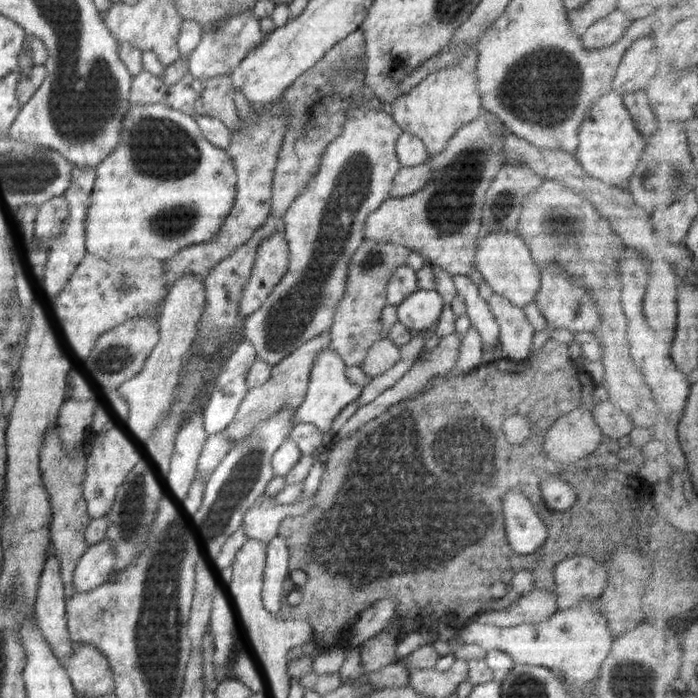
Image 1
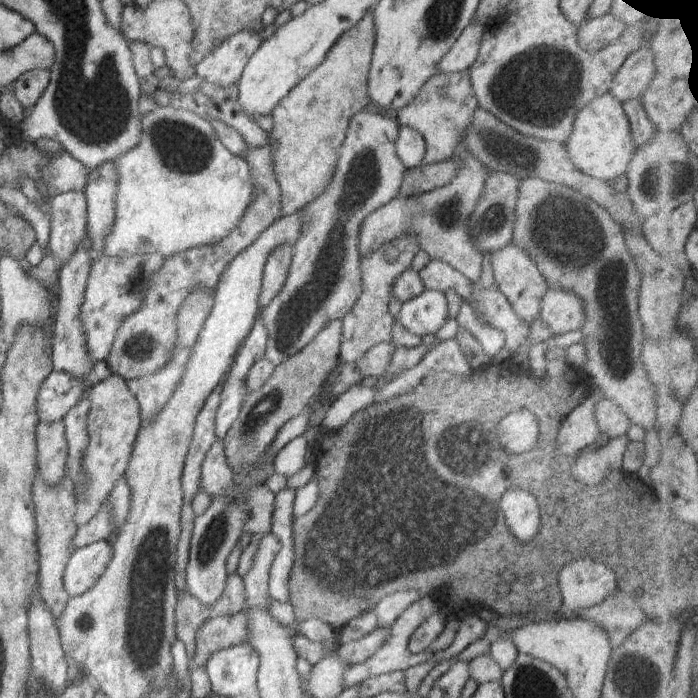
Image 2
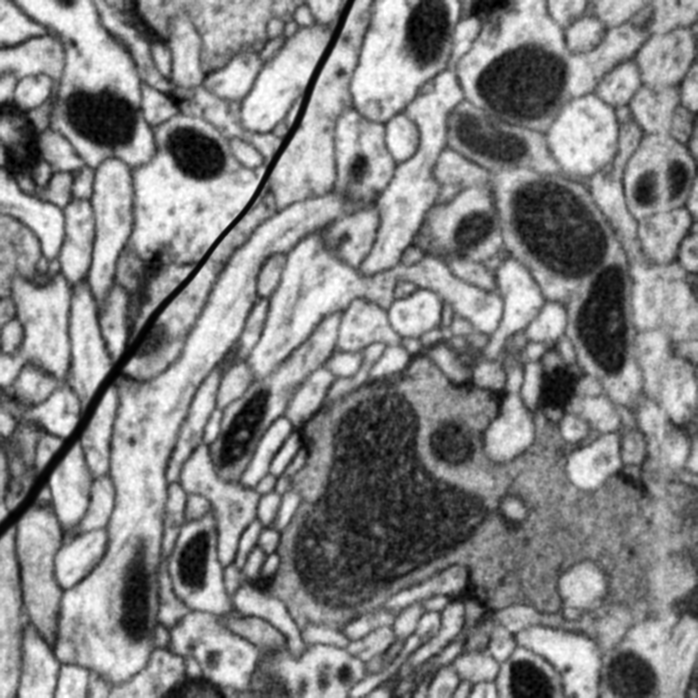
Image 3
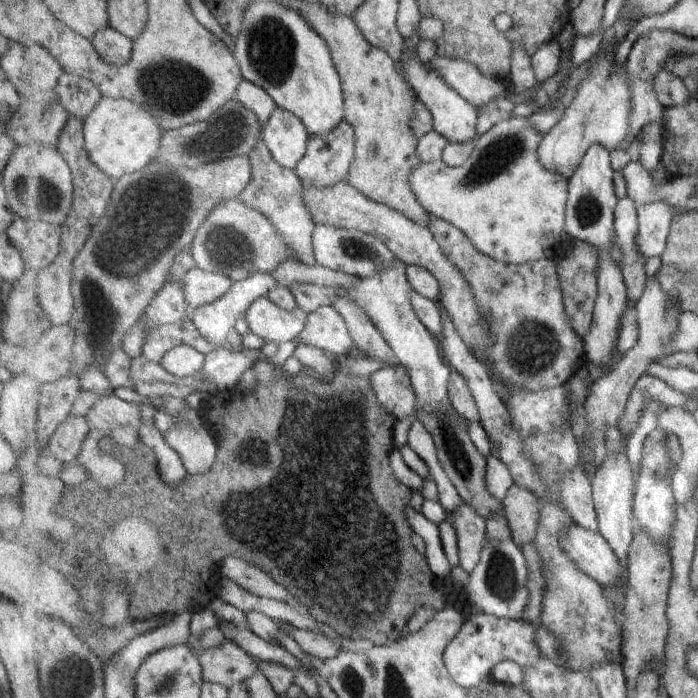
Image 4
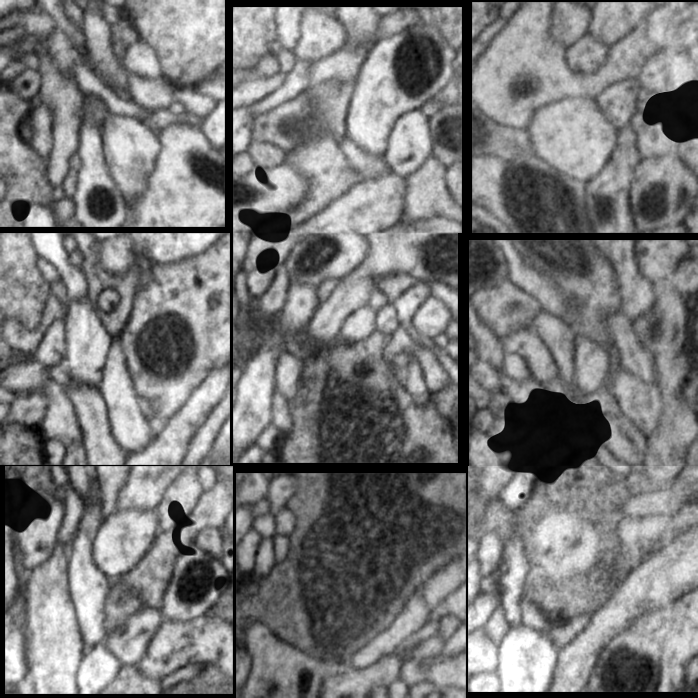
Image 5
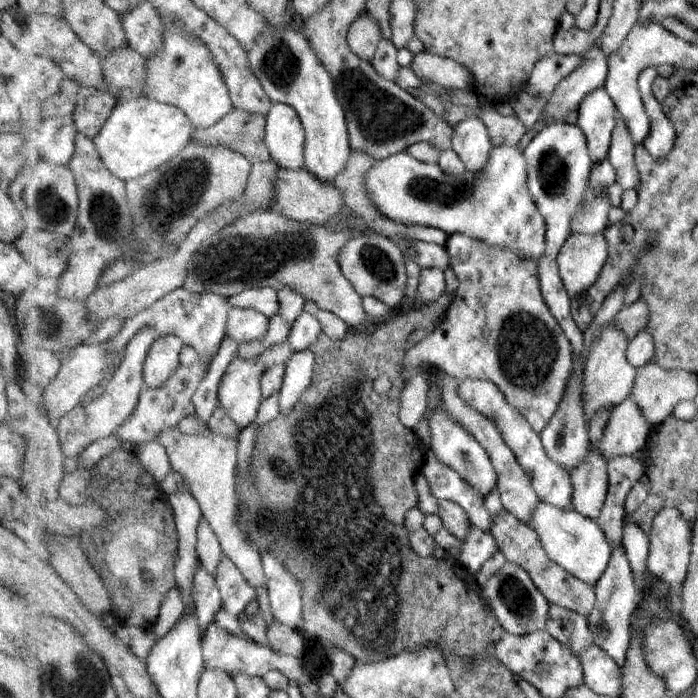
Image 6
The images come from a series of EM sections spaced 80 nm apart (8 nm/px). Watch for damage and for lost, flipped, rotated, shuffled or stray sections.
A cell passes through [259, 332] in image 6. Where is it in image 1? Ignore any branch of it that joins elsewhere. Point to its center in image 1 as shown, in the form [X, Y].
[421, 311]

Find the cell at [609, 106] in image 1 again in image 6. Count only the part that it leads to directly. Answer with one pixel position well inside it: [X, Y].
[142, 135]

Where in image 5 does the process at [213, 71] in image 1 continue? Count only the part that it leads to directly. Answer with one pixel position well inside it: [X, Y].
[255, 88]

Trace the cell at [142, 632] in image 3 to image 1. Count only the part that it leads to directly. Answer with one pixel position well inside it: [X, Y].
[139, 619]

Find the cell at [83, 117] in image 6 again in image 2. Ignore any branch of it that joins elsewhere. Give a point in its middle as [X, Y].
[636, 74]

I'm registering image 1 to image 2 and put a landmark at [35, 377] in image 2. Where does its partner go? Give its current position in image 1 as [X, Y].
[54, 368]

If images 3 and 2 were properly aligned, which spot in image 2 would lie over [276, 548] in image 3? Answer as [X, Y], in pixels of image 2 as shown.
[281, 551]

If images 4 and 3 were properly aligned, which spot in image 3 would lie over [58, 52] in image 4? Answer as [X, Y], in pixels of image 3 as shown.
[633, 48]

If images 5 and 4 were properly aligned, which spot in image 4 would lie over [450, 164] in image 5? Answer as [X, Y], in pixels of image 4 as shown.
[243, 158]

